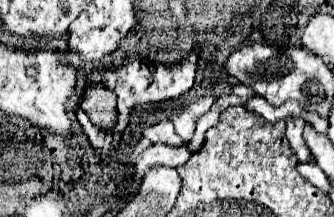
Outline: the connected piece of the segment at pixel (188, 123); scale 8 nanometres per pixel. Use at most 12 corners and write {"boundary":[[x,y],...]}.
{"boundary":[[215,97],[191,103],[173,117],[175,131],[185,143],[195,133],[195,121],[207,113]]}

